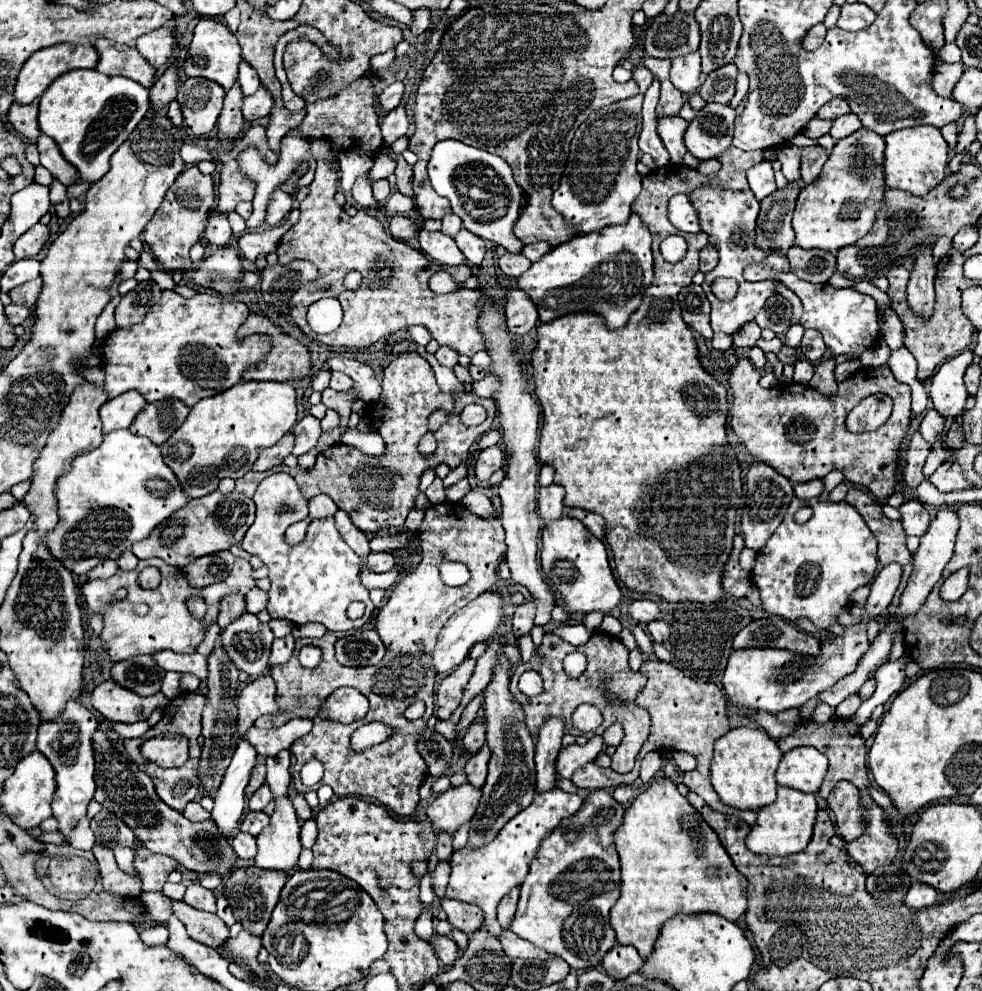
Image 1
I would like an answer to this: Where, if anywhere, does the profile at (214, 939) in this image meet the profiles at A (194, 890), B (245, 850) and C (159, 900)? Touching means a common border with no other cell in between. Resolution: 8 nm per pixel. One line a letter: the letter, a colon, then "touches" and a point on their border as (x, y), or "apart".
A: touches (197, 908)
B: apart
C: touches (171, 907)

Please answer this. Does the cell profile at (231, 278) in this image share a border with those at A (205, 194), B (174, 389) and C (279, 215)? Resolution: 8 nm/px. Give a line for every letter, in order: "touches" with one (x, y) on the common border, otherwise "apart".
A: touches (181, 271)
B: touches (216, 291)
C: apart

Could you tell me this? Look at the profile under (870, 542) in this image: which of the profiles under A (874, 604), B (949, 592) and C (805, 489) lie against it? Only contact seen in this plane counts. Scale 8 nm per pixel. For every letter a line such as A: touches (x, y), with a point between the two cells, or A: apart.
A: touches (875, 575)
B: apart
C: touches (806, 500)

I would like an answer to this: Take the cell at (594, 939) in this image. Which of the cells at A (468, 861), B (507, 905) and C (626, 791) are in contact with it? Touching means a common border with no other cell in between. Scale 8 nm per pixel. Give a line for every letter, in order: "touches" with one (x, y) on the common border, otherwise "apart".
A: touches (546, 838)
B: touches (516, 908)
C: touches (615, 799)

